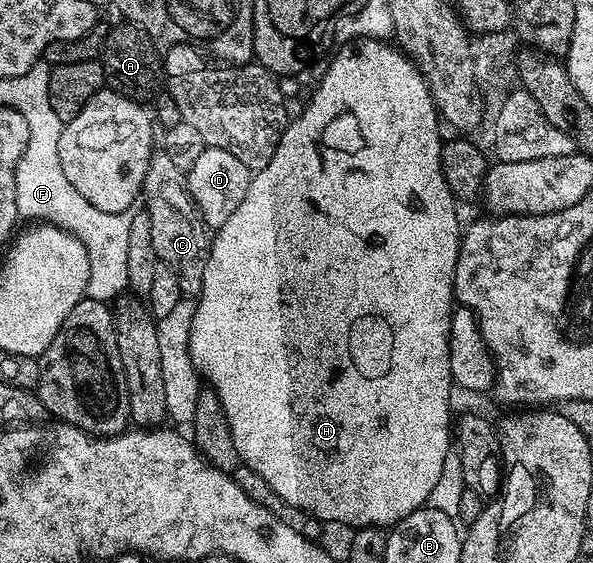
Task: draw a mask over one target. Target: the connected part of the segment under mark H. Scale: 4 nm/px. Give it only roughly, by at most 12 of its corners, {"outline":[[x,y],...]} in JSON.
{"outline":[[342,51],[213,232],[241,466],[389,529],[452,449],[425,77]]}

